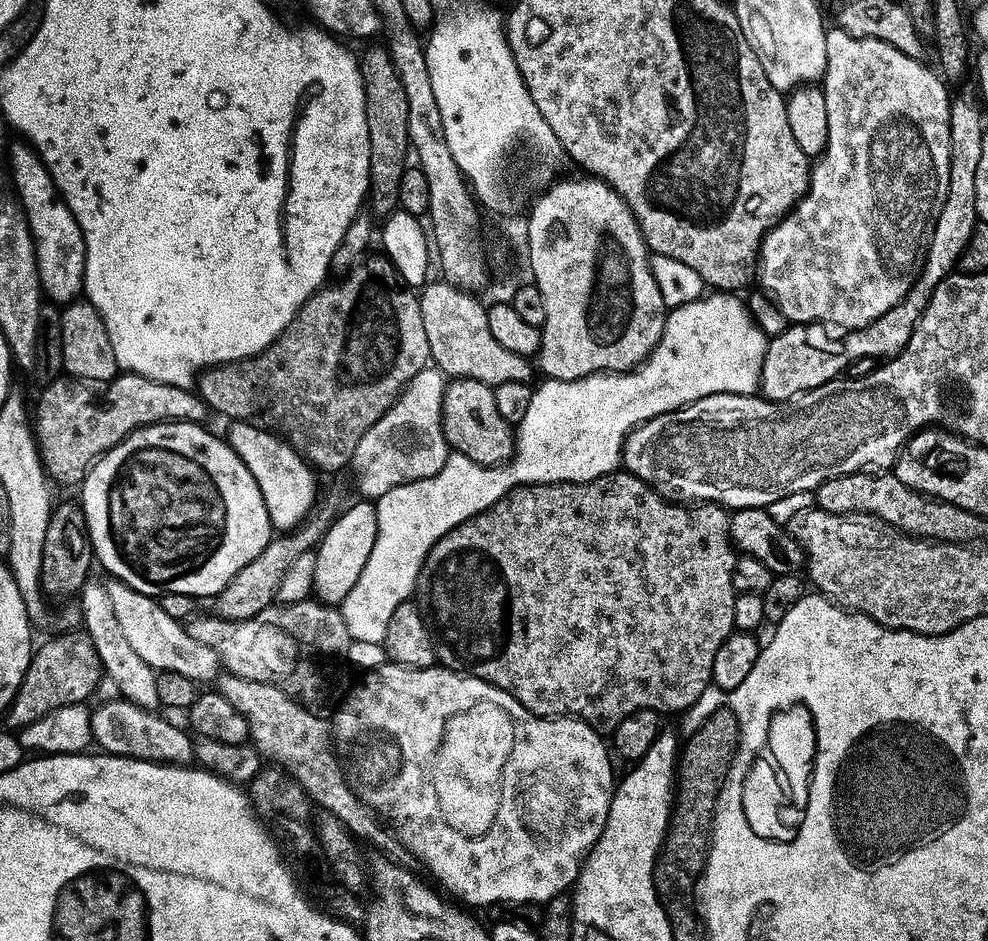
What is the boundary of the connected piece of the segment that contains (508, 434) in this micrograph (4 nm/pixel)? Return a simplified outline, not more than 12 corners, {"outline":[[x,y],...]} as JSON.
{"outline":[[453,379],[444,432],[484,468],[516,454],[517,433],[493,389]]}

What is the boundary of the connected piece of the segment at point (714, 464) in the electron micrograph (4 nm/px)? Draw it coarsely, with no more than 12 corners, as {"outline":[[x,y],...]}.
{"outline":[[848,392],[714,394],[635,428],[663,500],[771,509],[860,472]]}

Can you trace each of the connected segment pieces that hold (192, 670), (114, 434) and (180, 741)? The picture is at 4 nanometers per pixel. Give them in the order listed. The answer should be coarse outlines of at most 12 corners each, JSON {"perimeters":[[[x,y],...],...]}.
{"perimeters":[[[106,587],[125,639],[157,672],[219,679],[208,643],[155,597]],[[121,374],[47,385],[35,431],[47,475],[81,485],[139,428],[207,425],[195,391]],[[124,698],[91,715],[103,753],[188,766],[193,737]]]}

